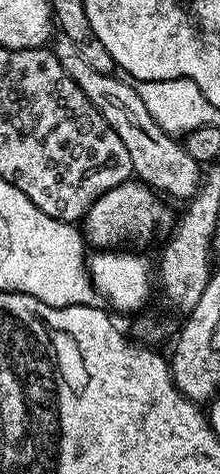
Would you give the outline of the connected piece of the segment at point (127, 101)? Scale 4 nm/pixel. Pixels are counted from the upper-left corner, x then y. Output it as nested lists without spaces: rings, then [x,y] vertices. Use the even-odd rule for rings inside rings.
[[[58,32],[53,35],[52,49],[56,60],[60,60],[60,68],[64,68],[64,72],[76,80],[80,92],[92,100],[96,112],[100,112],[100,116],[108,120],[112,132],[124,140],[124,148],[128,148],[128,160],[132,160],[133,177],[163,195],[171,194],[181,200],[193,198],[202,182],[203,167],[192,160],[192,156],[188,156],[185,145],[175,135],[169,134],[152,118],[134,85],[120,81],[114,74],[96,72],[96,68],[91,68],[84,61],[84,56],[80,56],[80,48],[76,48],[76,44],[72,44],[66,34]]]

